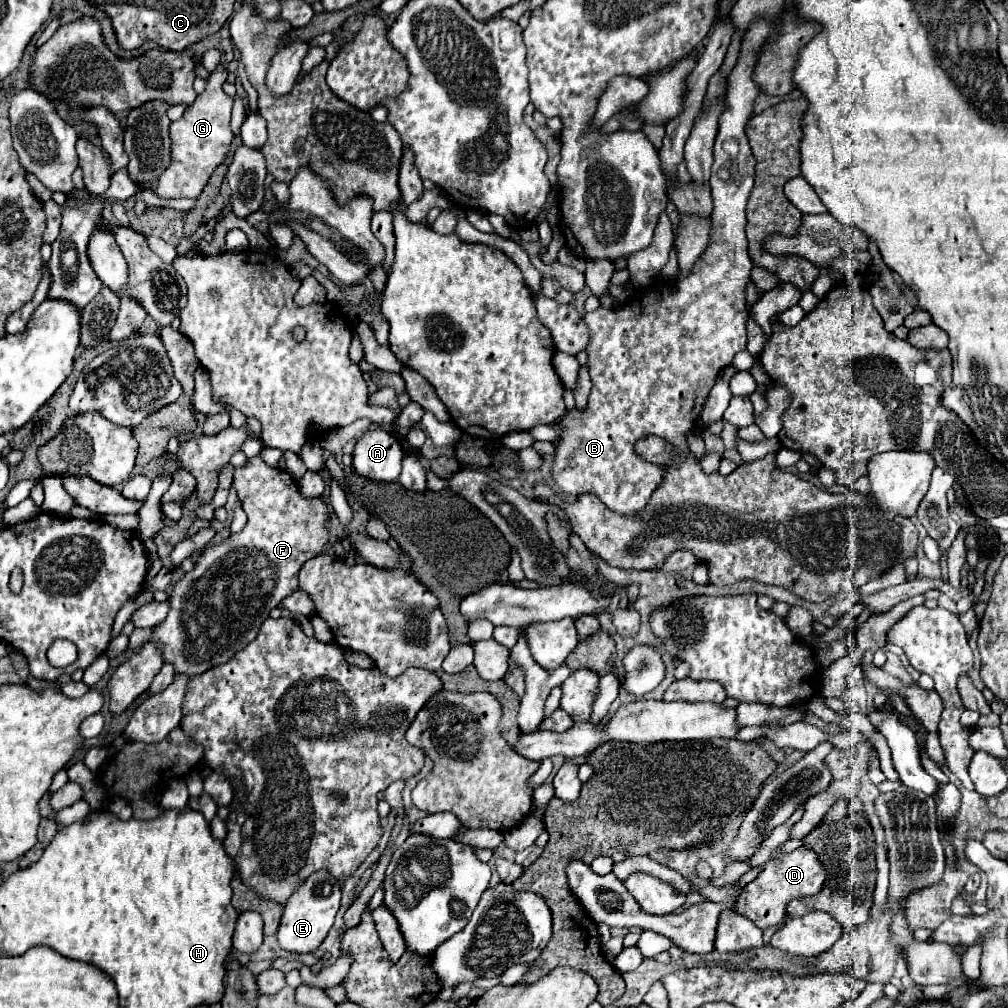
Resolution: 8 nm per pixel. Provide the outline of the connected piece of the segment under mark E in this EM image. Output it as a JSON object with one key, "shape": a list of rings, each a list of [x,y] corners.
{"shape":[[[314,872],[312,876],[308,876],[308,880],[304,880],[302,888],[296,890],[286,906],[284,906],[284,914],[282,914],[282,922],[278,928],[278,942],[284,950],[290,952],[316,952],[318,946],[324,942],[328,930],[334,924],[334,918],[340,910],[340,882],[330,874],[330,872]]]}

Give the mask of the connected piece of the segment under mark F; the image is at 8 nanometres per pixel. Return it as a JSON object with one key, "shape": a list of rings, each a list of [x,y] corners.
{"shape":[[[260,454],[248,458],[242,468],[234,470],[234,486],[248,514],[246,526],[242,532],[232,534],[200,554],[194,570],[174,584],[168,598],[170,612],[150,636],[150,642],[158,644],[164,662],[174,664],[176,676],[184,674],[192,678],[202,674],[228,662],[236,652],[248,646],[258,636],[260,624],[270,616],[270,610],[280,606],[280,602],[298,588],[298,572],[304,562],[318,556],[328,542],[330,514],[326,504],[320,498],[302,498],[294,478],[286,470],[268,466]]]}

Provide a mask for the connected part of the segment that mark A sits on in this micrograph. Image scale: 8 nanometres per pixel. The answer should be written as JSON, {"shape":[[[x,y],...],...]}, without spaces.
{"shape":[[[376,428],[362,434],[362,438],[356,442],[352,468],[364,478],[392,482],[400,476],[402,458],[404,452],[396,438],[390,432]]]}

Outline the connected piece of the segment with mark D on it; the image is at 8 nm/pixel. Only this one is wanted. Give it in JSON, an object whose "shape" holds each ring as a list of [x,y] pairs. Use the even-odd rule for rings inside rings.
{"shape":[[[778,846],[778,848],[774,848],[770,860],[766,864],[762,864],[762,870],[758,872],[756,880],[752,880],[750,884],[744,886],[734,910],[736,910],[736,914],[750,918],[762,930],[780,926],[784,922],[784,918],[788,916],[788,912],[786,912],[788,902],[798,896],[818,894],[824,886],[824,880],[826,880],[826,868],[820,862],[818,854],[812,852],[808,846],[800,846],[792,852],[782,852],[782,846]]]}

